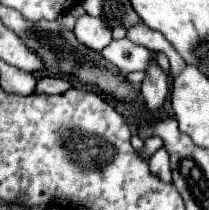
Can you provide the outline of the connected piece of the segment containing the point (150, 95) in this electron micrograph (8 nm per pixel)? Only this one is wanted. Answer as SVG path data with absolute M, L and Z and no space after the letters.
M153 55L153 65L149 65L149 69L145 69L145 79L141 83L141 95L143 95L151 113L155 113L163 107L163 101L165 101L167 93L169 93L167 75L157 65L157 59Z

